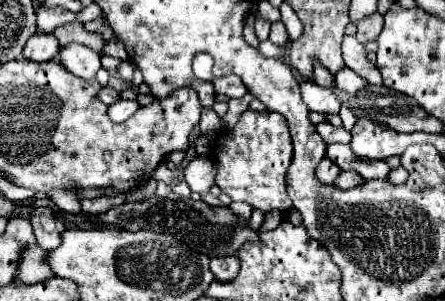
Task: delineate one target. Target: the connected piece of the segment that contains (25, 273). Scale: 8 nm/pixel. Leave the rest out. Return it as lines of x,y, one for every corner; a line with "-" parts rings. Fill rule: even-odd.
30,244
26,250
22,250
22,260
18,264
18,272
16,278
18,282
24,284
38,284
46,278
54,278
54,272
50,272
50,268
46,268
46,252
40,244

